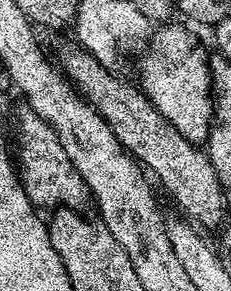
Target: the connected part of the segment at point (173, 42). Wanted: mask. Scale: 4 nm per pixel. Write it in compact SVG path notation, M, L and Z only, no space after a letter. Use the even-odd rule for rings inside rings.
M175 23L163 24L157 32L151 34L148 52L140 61L140 84L141 90L151 101L154 108L166 117L168 123L176 129L191 143L203 144L212 130L215 118L215 102L212 97L212 74L209 72L209 52L198 46L195 37L182 25Z

